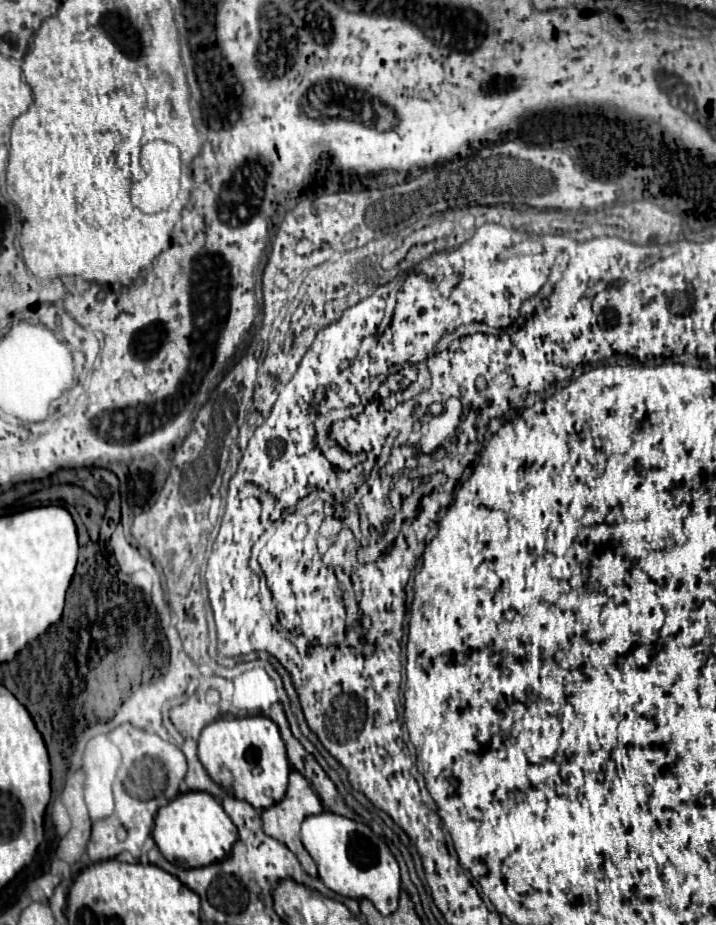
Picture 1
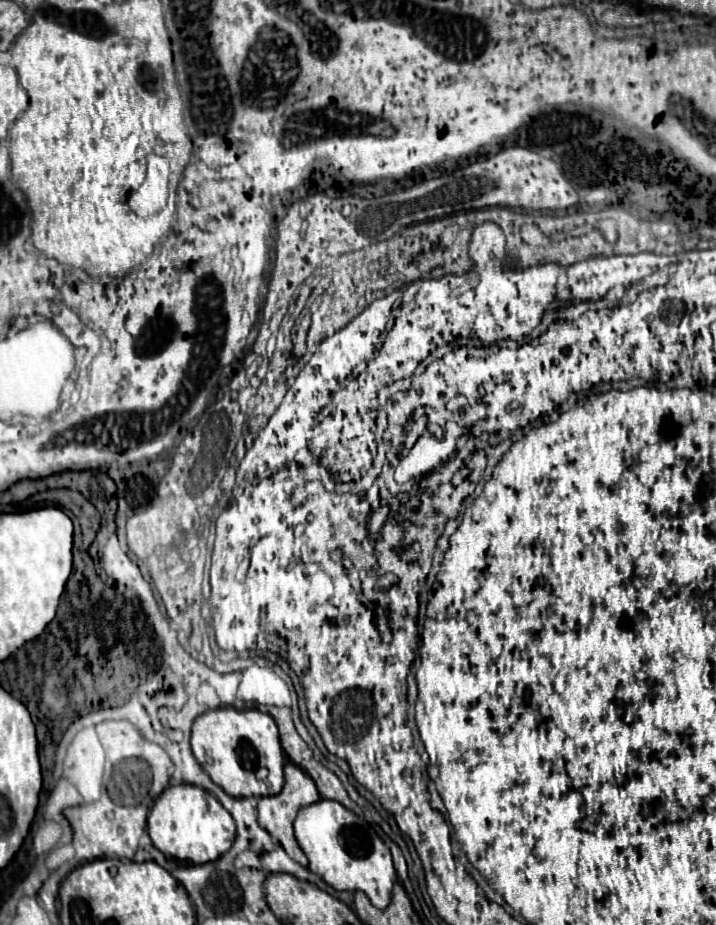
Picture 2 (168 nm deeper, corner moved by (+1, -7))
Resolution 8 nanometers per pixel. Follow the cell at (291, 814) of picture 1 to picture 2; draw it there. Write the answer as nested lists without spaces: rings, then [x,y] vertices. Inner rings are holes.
[[[288,763],[284,767],[284,775],[286,775],[286,783],[284,783],[284,789],[282,793],[274,795],[274,797],[262,797],[258,801],[258,823],[284,847],[284,851],[296,861],[300,863],[302,867],[308,867],[308,859],[306,855],[302,853],[302,849],[298,847],[296,843],[296,837],[294,837],[294,819],[298,815],[298,811],[306,805],[312,805],[312,803],[318,803],[320,801],[320,795],[318,795],[318,789],[314,785],[314,781],[302,771],[298,769],[296,765]]]

